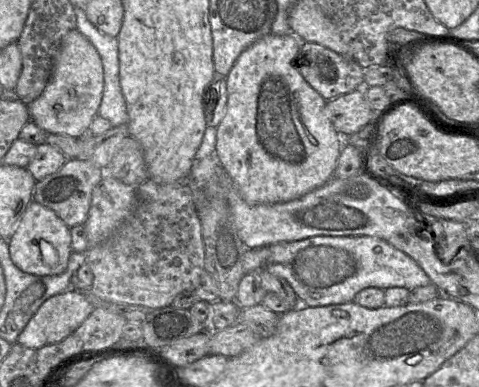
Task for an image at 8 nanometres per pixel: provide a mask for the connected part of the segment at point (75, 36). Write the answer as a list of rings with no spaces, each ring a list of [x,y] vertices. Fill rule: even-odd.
[[[76,28],[63,39],[49,82],[42,94],[29,103],[30,120],[46,133],[84,137],[97,115],[104,89],[101,57],[93,44]]]

